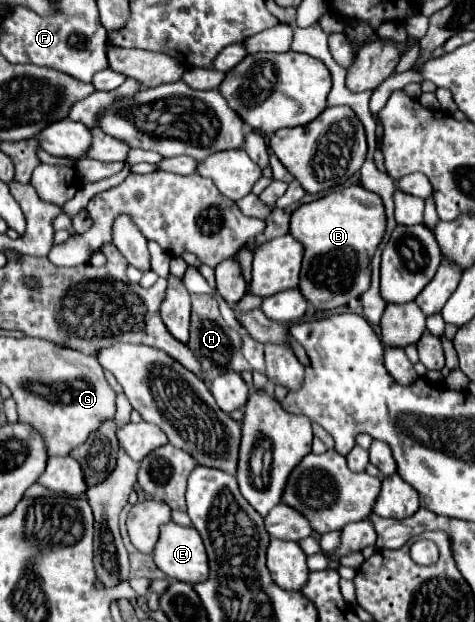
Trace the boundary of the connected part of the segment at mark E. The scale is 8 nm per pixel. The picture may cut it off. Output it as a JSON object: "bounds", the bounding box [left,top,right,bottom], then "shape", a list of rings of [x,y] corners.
{"bounds":[154,522,210,584],"shape":[[[168,522],[160,528],[160,540],[154,548],[156,566],[170,578],[186,584],[206,582],[210,568],[202,538],[196,528],[184,528]]]}

